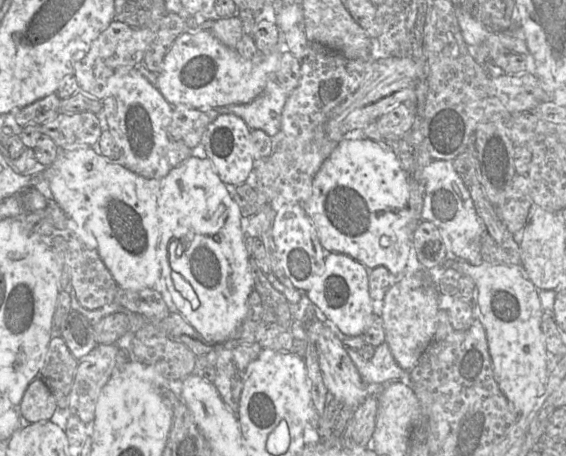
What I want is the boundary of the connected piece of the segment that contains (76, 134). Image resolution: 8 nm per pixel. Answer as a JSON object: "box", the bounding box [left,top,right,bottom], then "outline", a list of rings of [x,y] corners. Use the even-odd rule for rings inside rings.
{"box":[38,111,102,150],"outline":[[[91,111],[77,113],[59,112],[57,116],[38,126],[62,150],[89,148],[98,142],[102,133],[97,114]]]}

